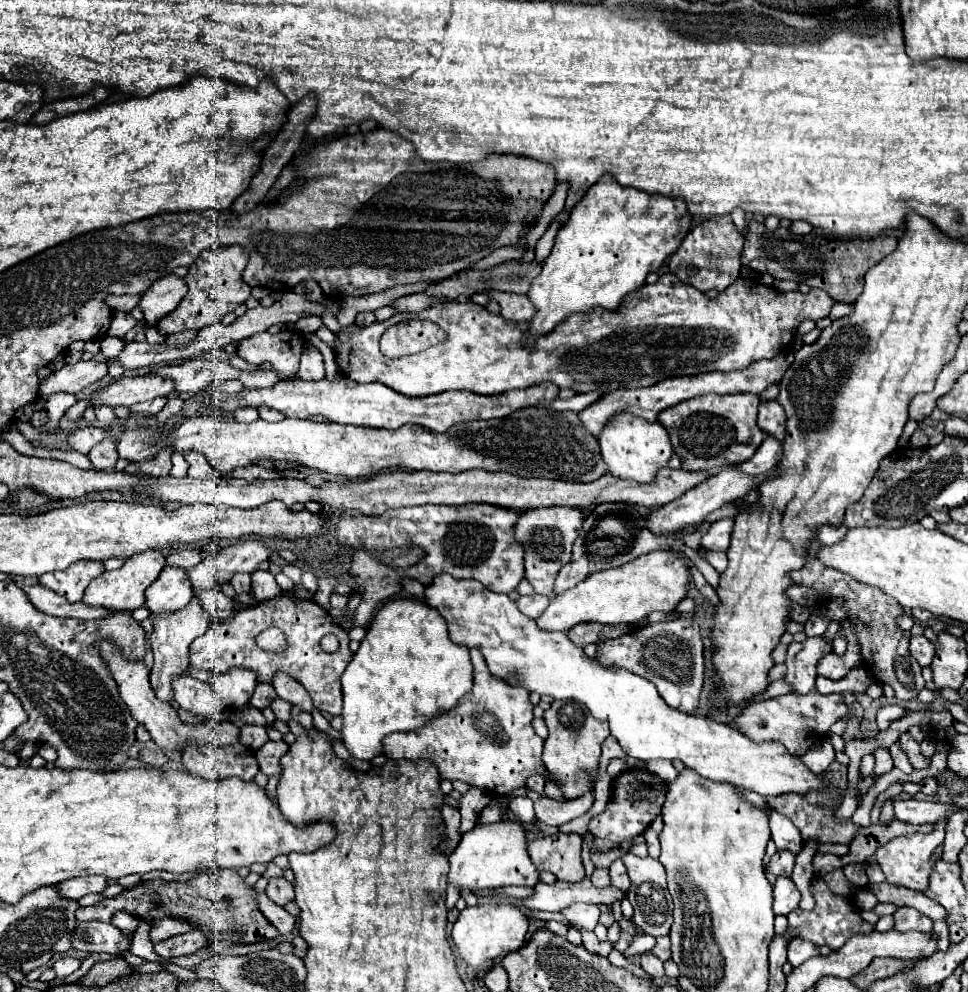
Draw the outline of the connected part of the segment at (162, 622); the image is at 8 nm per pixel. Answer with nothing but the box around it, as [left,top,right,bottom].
[149,597,211,702]

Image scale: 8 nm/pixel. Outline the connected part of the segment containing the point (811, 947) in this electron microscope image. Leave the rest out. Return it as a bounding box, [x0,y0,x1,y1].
[787,938,819,966]

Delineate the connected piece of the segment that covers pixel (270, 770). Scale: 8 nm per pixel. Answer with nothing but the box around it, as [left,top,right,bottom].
[255,742,287,776]

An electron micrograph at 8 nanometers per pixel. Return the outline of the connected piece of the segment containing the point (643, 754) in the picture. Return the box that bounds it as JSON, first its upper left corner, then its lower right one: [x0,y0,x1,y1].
[425,574,827,798]

